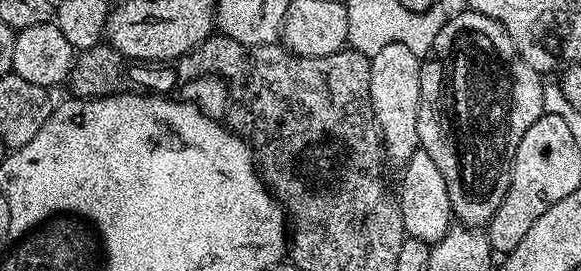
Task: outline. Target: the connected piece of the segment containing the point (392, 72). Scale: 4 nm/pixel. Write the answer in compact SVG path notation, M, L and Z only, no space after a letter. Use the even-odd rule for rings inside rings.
M410 43L385 45L376 55L370 56L371 72L370 97L375 113L375 123L379 126L379 138L383 142L386 162L405 165L413 153L420 150L417 133L417 117L421 105L420 56L415 56L416 48Z

